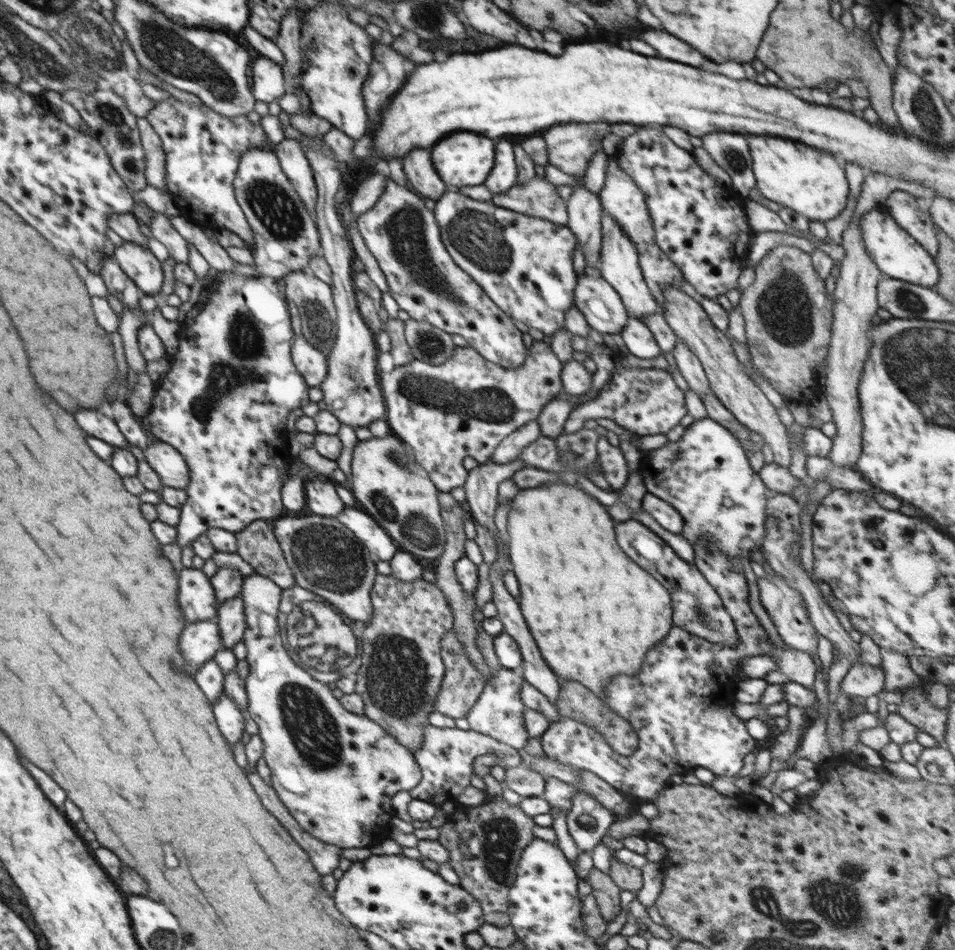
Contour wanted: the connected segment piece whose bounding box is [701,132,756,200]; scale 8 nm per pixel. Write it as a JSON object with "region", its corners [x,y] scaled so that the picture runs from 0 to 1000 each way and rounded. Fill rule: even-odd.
{"region":[[[743,139],[735,144],[735,156],[756,179],[764,184],[768,199],[778,211],[792,197],[788,167],[781,145],[764,139]]]}

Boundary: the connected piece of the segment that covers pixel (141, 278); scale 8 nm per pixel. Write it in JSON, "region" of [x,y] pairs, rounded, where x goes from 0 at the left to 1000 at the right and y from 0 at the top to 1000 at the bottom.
{"region":[[[129,254],[127,259],[119,260],[117,271],[126,283],[136,293],[140,300],[145,301],[151,309],[161,311],[168,306],[171,300],[171,278],[163,272],[155,260],[147,259],[134,254]]]}

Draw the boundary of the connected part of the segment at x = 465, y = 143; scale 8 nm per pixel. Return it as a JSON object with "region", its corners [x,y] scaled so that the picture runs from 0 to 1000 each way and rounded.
{"region":[[[480,139],[465,147],[461,147],[452,158],[452,171],[459,185],[471,196],[501,196],[508,194],[513,177],[517,175],[517,149],[513,145],[494,141],[494,139]]]}

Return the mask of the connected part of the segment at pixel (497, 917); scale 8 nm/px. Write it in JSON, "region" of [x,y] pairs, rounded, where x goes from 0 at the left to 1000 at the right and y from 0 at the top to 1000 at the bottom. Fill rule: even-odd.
{"region":[[[530,841],[516,842],[505,845],[503,848],[484,851],[480,846],[480,853],[467,859],[468,864],[459,872],[459,886],[469,894],[470,908],[481,922],[481,933],[494,942],[503,952],[509,972],[520,976],[529,976],[535,973],[533,965],[534,934],[540,924],[540,915],[545,900],[551,891],[560,882],[558,872],[562,868],[558,860],[554,860],[543,847],[534,847]]]}

